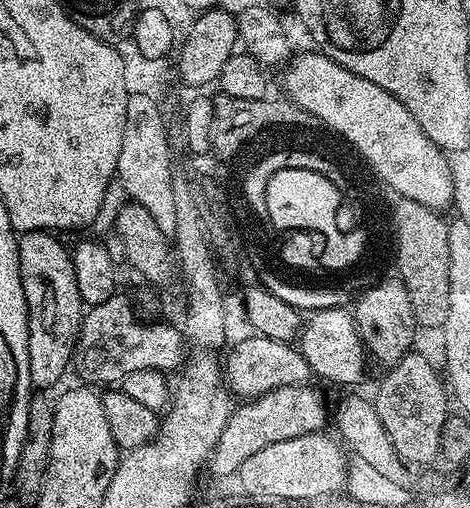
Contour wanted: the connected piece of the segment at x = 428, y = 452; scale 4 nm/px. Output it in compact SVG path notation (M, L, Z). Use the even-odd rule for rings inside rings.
M409 352L393 368L387 369L383 373L384 381L374 395L378 418L382 418L382 426L386 426L390 442L394 442L394 450L409 466L437 463L442 426L450 415L450 392L441 373L439 376L435 366L418 352Z

